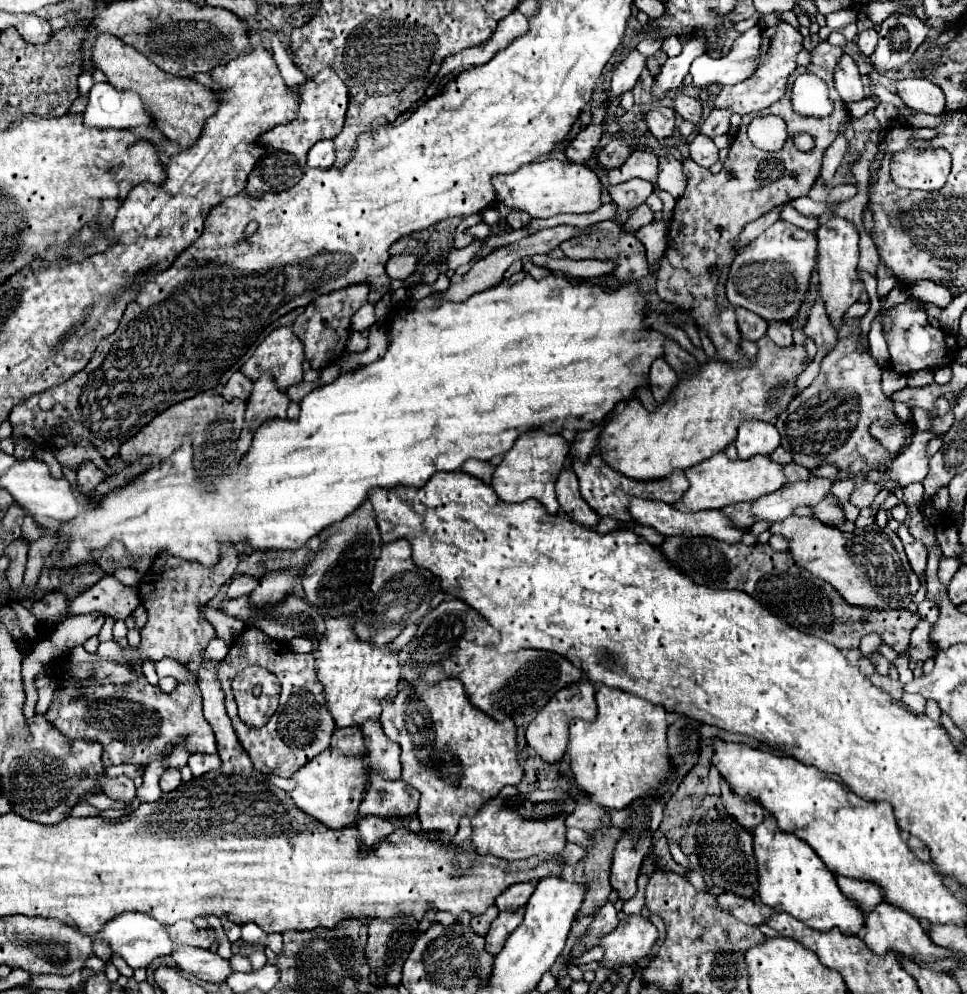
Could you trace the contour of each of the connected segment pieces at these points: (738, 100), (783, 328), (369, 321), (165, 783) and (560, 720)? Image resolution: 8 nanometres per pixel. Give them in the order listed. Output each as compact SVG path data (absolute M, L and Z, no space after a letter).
M780 23L778 27L770 29L770 35L772 35L770 45L768 45L768 49L764 49L762 65L758 67L754 77L750 77L738 85L724 87L720 91L720 95L714 99L716 109L732 109L734 113L746 115L752 111L766 109L784 97L786 85L788 85L788 75L796 69L796 55L802 49L802 35L788 23Z
M770 325L768 327L768 337L780 347L794 345L794 341L792 341L792 327L790 325Z
M370 303L362 305L362 309L358 309L358 313L352 317L352 331L366 331L376 323L376 315L374 315L374 307Z
M166 769L164 775L160 777L160 789L164 793L176 789L180 783L182 783L182 777L180 777L180 771L178 769Z
M578 683L578 685L570 685L566 689L562 689L560 693L556 693L546 707L536 715L536 719L528 725L526 729L526 741L528 745L542 757L544 763L552 765L558 763L564 753L566 753L566 745L568 745L568 725L572 719L586 719L586 721L594 721L596 719L596 701L594 701L594 689L590 683Z

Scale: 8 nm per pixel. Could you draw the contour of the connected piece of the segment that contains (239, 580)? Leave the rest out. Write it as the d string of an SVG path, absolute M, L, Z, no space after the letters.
M238 575L228 587L228 597L234 599L234 597L240 597L240 595L248 595L250 591L256 589L256 585L258 585L256 577L242 577L242 575Z

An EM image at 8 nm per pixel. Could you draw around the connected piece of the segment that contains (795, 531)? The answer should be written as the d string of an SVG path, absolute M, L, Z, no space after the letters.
M792 515L786 521L774 523L770 529L790 539L790 553L800 567L830 583L850 605L868 609L906 609L920 587L900 537L888 527L878 527L874 523L864 529L854 529L852 533L842 533L816 519Z

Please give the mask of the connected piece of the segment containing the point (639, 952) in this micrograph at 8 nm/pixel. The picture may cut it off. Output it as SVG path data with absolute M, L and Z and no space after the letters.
M630 915L626 925L618 925L610 935L602 937L600 945L606 949L602 959L604 967L634 965L642 959L658 939L658 931L652 923L640 915Z

